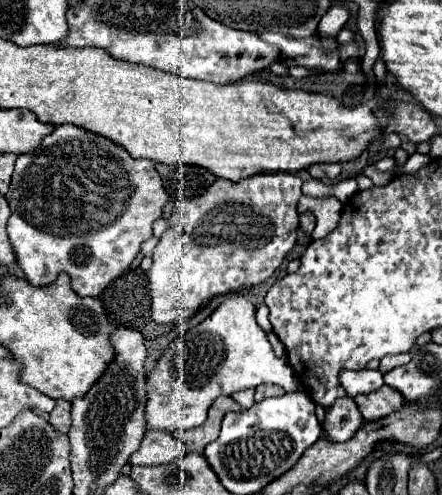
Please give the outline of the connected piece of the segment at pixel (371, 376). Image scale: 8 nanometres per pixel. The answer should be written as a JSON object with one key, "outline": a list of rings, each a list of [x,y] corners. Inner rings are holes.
{"outline":[[[370,369],[342,371],[340,381],[342,381],[342,387],[346,389],[346,393],[350,397],[356,397],[360,393],[378,391],[384,385],[384,375],[380,371],[370,371]]]}

